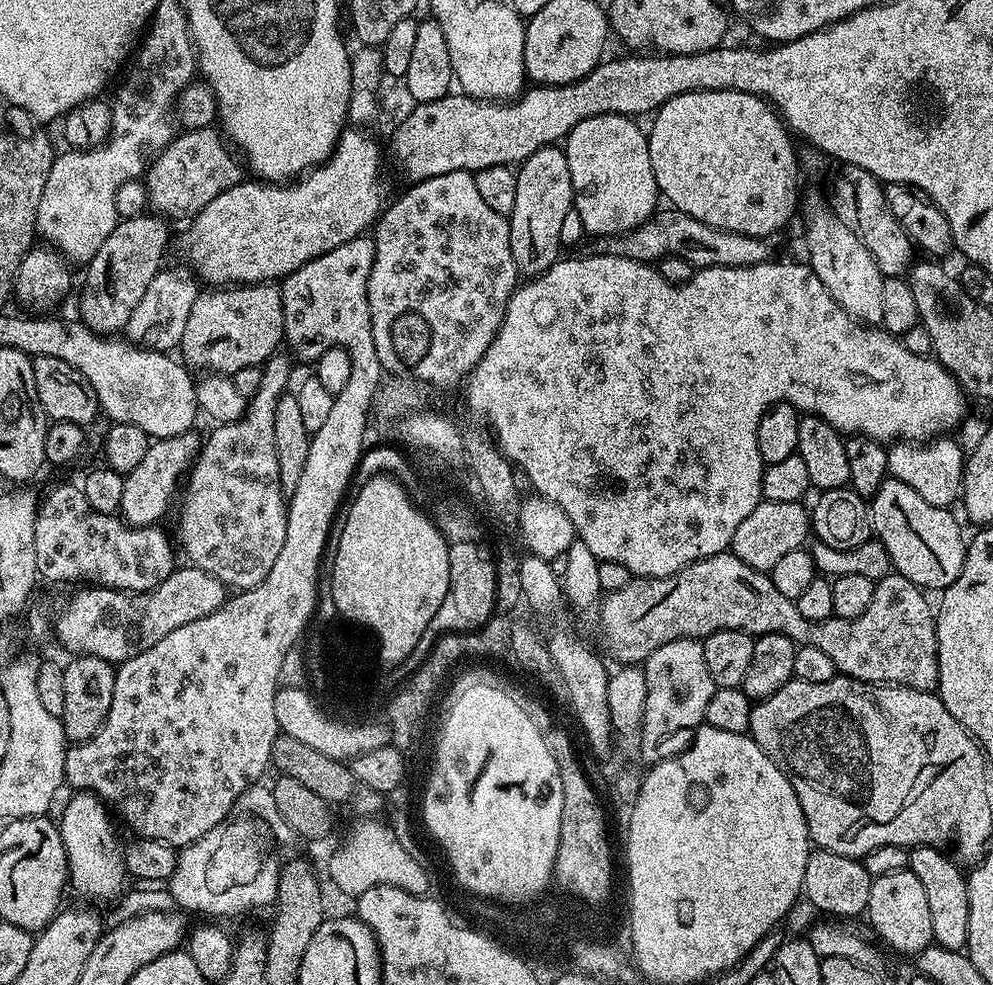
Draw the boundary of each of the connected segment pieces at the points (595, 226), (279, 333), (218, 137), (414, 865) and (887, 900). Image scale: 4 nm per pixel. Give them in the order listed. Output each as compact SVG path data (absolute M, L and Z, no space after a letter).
M607 112L578 122L578 126L574 126L574 130L568 132L563 150L570 166L572 202L589 237L623 234L649 220L652 213L657 211L658 189L654 178L654 166L650 166L648 138L645 129L640 129L636 124L639 123L633 117Z
M265 282L263 284L242 284L239 286L216 286L211 290L204 291L201 291L197 295L194 306L190 306L190 318L186 318L186 331L182 333L178 349L183 363L189 369L196 370L196 368L201 368L199 371L204 374L231 374L242 370L242 366L263 365L264 361L270 359L277 349L279 349L276 347L281 347L284 338L284 319L282 318L282 298L280 297L279 287L275 283Z
M215 127L190 128L173 135L171 143L157 153L153 160L156 161L147 165L146 175L143 177L148 191L148 208L155 215L172 222L183 216L197 216L209 202L218 198L218 194L222 194L222 190L238 186L246 176L241 157Z
M364 818L349 830L344 841L332 852L328 860L328 876L349 898L361 896L375 884L394 886L415 896L428 896L428 868L414 861L403 848L395 832L387 823L379 824L376 818Z
M910 871L882 874L882 878L872 881L866 920L872 923L873 930L894 951L901 952L909 958L919 956L922 950L926 950L933 943L926 890L922 890L922 882L918 882L918 878L914 878Z

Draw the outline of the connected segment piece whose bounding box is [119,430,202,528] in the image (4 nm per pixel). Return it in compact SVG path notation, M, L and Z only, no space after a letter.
M191 430L176 437L153 439L149 443L142 462L138 462L138 466L134 466L134 470L130 470L124 476L119 515L125 524L131 524L133 528L145 528L161 523L160 519L168 512L168 503L171 502L172 495L175 492L177 495L181 487L180 475L183 472L185 475L192 468L199 453L202 440L195 434L196 432Z

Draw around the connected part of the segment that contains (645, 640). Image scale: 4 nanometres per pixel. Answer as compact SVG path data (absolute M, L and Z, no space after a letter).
M719 552L713 556L707 556L701 560L696 560L690 566L686 566L678 574L670 574L666 578L656 578L654 576L641 576L634 578L626 586L622 586L622 590L614 590L607 593L599 601L600 608L600 640L604 643L604 648L616 660L621 660L621 665L626 664L639 665L647 660L650 654L654 654L654 650L658 650L666 642L671 640L700 640L703 637L714 634L718 630L742 630L751 634L753 637L765 636L773 632L774 634L786 634L786 638L790 638L796 645L809 644L815 646L818 650L822 650L834 662L837 673L850 676L854 680L866 680L869 682L887 682L892 686L903 686L905 688L916 688L919 692L927 692L935 689L938 682L938 646L936 645L936 618L934 615L933 605L928 605L925 593L914 582L910 582L910 578L899 574L889 574L876 581L876 589L874 590L874 598L870 598L870 606L866 606L866 610L862 610L862 614L858 614L858 618L847 620L841 616L832 616L828 620L819 620L818 622L810 622L810 618L802 618L802 614L798 610L795 600L786 598L786 594L782 594L778 590L778 586L774 586L771 575L767 572L759 572L754 570L754 566L746 566L746 562L742 562L742 558L738 558L731 552Z

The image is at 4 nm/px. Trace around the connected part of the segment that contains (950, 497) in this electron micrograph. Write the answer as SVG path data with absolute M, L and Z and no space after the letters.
M951 435L937 436L927 442L896 442L888 448L888 474L891 479L898 482L906 482L910 490L915 490L930 506L951 509L952 503L959 501L964 487L964 462L965 449L960 449L960 444Z

